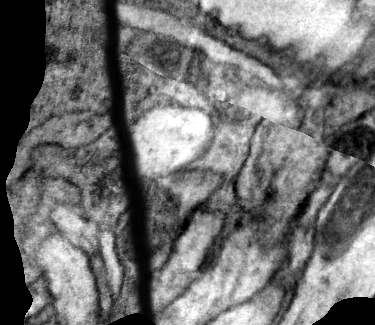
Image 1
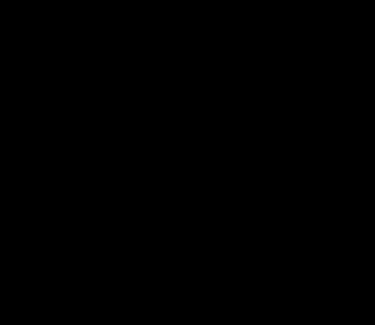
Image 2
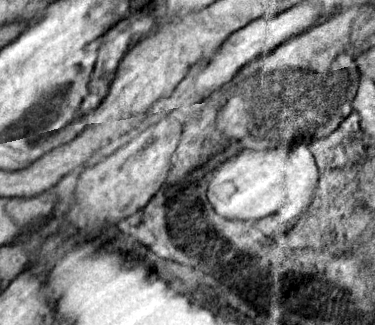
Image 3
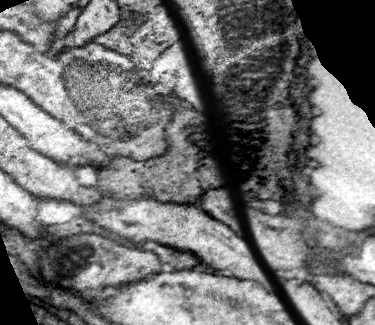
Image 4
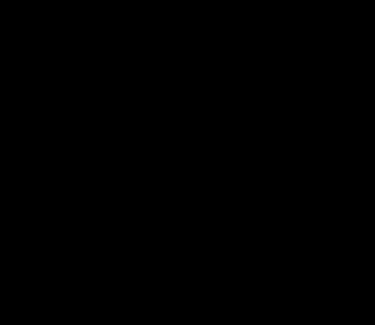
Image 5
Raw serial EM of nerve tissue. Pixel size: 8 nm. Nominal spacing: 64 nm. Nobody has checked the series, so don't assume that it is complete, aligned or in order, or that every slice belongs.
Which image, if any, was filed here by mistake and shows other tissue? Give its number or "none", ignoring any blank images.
none

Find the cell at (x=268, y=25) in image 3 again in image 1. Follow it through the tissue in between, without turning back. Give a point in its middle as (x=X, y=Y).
(x=193, y=246)

